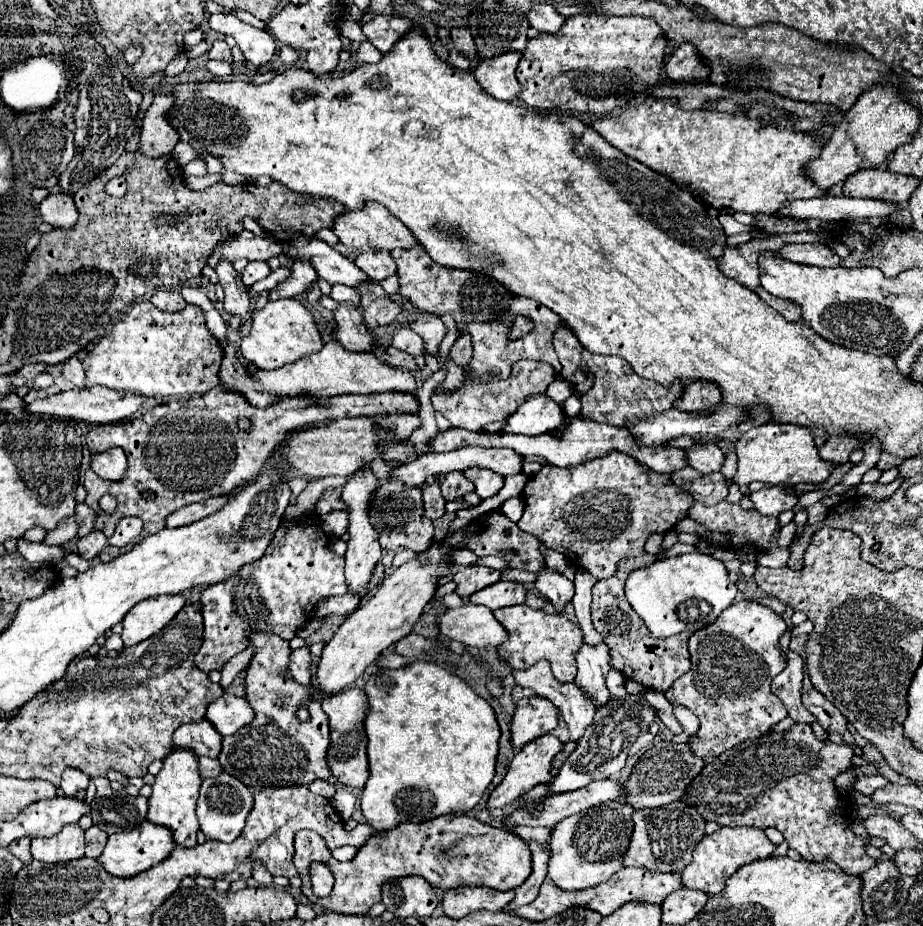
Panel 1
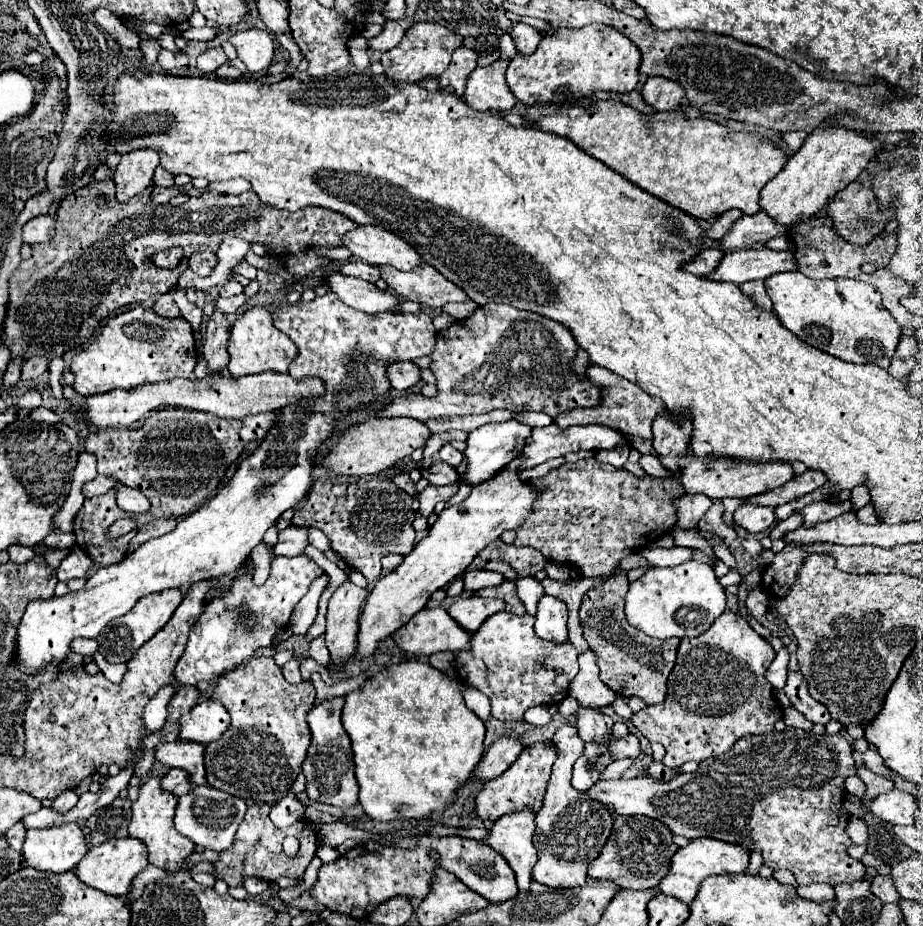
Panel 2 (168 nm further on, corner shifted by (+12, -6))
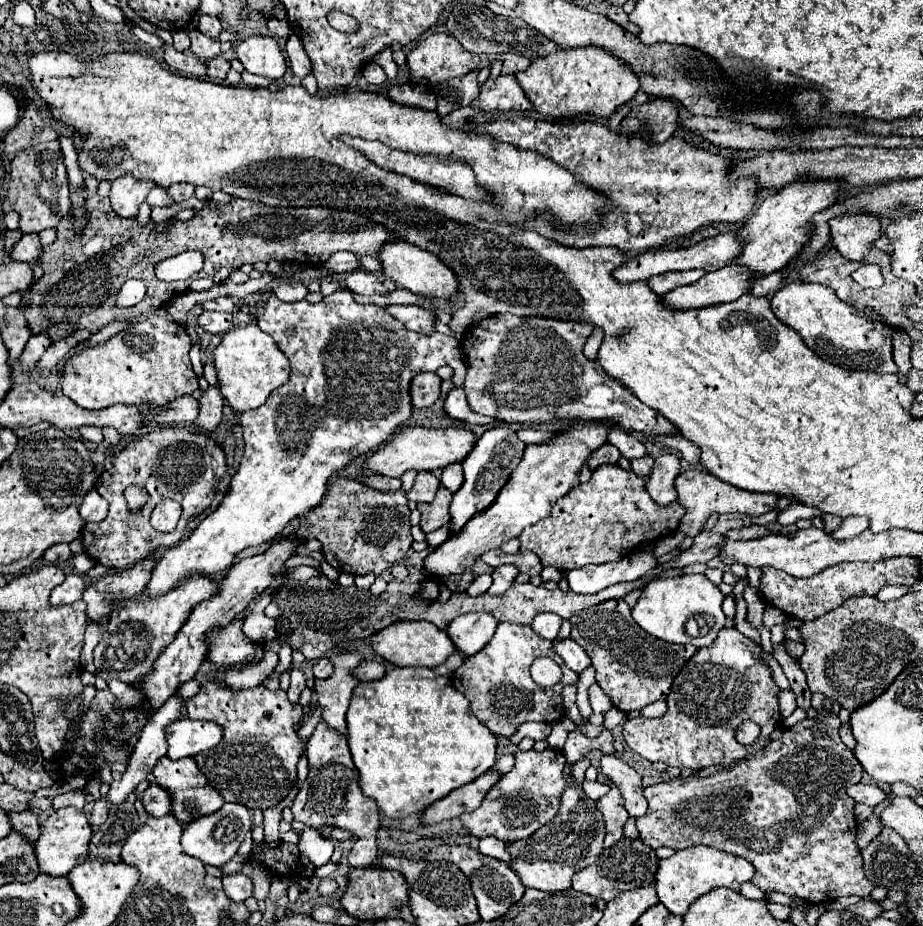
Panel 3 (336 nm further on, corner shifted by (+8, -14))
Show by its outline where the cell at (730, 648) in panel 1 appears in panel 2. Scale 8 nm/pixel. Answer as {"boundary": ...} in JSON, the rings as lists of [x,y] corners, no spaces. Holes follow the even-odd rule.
{"boundary":[[[724,612],[710,626],[708,632],[696,638],[684,638],[678,648],[676,666],[668,678],[668,694],[666,702],[646,706],[644,710],[632,716],[632,724],[646,736],[650,742],[660,742],[666,748],[664,764],[666,766],[682,766],[690,760],[704,762],[712,756],[724,754],[732,748],[732,744],[750,734],[768,734],[774,730],[774,722],[782,718],[780,706],[772,698],[772,684],[766,680],[766,670],[774,660],[772,646],[754,632],[746,618],[736,612]]]}

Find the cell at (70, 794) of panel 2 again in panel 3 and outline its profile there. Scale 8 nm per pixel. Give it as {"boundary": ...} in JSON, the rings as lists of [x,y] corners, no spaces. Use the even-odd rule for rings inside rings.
{"boundary":[[[62,808],[54,812],[42,824],[42,834],[36,840],[36,858],[38,858],[40,870],[48,876],[66,876],[74,866],[86,862],[90,838],[92,838],[92,826],[84,812],[76,808]]]}

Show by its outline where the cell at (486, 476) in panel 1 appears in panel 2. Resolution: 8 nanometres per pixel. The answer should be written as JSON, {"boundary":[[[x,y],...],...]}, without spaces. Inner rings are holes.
{"boundary":[[[434,462],[430,466],[430,470],[420,470],[424,478],[430,480],[430,484],[436,484],[436,486],[448,486],[448,484],[456,484],[460,480],[456,468],[448,466],[446,462]]]}

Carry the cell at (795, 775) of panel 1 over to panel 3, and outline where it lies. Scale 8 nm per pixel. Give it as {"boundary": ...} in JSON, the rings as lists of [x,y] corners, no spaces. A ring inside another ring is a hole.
{"boundary":[[[828,710],[824,712],[818,712],[818,718],[806,718],[798,724],[794,724],[792,728],[786,728],[782,738],[778,740],[772,740],[764,748],[758,750],[752,756],[732,764],[732,766],[722,766],[722,768],[706,768],[702,772],[696,772],[688,778],[672,778],[670,782],[662,782],[662,784],[656,784],[656,786],[648,786],[644,788],[644,796],[650,804],[648,808],[648,814],[644,818],[638,818],[636,820],[636,826],[640,830],[640,840],[646,844],[646,846],[652,846],[654,850],[656,848],[662,848],[662,846],[668,846],[672,850],[682,850],[682,848],[690,848],[690,846],[696,846],[696,844],[704,844],[704,846],[714,846],[718,850],[724,850],[724,852],[732,852],[736,856],[742,856],[746,858],[748,862],[752,862],[756,866],[756,878],[752,878],[752,884],[758,886],[762,892],[782,892],[790,898],[802,898],[804,902],[808,904],[820,904],[820,902],[826,902],[826,900],[836,900],[840,896],[850,896],[850,894],[856,894],[860,898],[870,898],[870,892],[874,890],[874,884],[864,876],[864,868],[862,868],[862,854],[860,854],[860,848],[856,844],[856,820],[854,820],[854,800],[846,794],[846,788],[860,782],[862,778],[862,766],[860,762],[856,760],[856,756],[852,754],[852,750],[848,750],[844,746],[844,742],[840,740],[838,736],[838,728],[840,728],[840,718]]]}

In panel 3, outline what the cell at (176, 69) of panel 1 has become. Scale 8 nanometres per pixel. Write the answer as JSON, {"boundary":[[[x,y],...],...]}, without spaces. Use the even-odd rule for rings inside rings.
{"boundary":[[[164,46],[164,60],[174,72],[182,76],[206,78],[206,64],[190,52],[178,52],[174,46]]]}

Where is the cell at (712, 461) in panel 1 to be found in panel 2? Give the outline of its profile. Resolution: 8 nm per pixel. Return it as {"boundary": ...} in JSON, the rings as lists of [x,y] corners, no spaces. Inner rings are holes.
{"boundary":[[[646,454],[640,458],[640,466],[650,474],[650,476],[656,476],[656,478],[666,478],[668,476],[668,470],[664,470],[660,458],[656,458],[656,454]]]}

